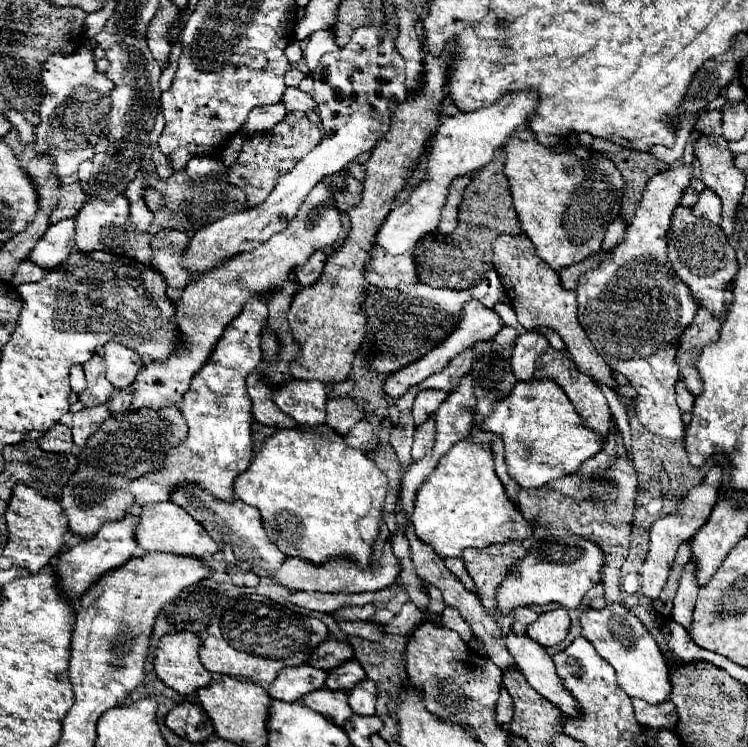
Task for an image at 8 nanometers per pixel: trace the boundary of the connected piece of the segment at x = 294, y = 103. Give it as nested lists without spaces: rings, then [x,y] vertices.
[[[286,88],[282,102],[284,102],[284,106],[286,106],[288,112],[296,112],[296,110],[308,112],[308,110],[312,110],[316,106],[314,98],[310,94],[298,90],[298,88]]]

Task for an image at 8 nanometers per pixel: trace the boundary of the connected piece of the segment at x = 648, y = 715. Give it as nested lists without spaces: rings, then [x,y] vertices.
[[[632,700],[634,704],[634,714],[636,714],[636,720],[642,724],[642,726],[650,726],[650,728],[668,728],[672,724],[678,722],[678,712],[676,712],[676,706],[668,700],[668,702],[662,702],[660,706],[646,706],[646,702],[640,702],[640,700]]]

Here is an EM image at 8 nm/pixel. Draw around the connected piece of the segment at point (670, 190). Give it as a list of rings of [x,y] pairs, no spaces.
[[[692,130],[684,148],[684,162],[650,178],[636,216],[626,228],[624,240],[604,252],[598,266],[584,272],[576,286],[578,322],[592,346],[612,370],[624,374],[630,386],[636,388],[638,396],[634,404],[642,426],[670,440],[684,438],[682,412],[674,394],[678,382],[674,358],[684,328],[694,320],[698,302],[666,258],[666,232],[674,208],[690,186],[694,142],[698,138],[700,130]]]

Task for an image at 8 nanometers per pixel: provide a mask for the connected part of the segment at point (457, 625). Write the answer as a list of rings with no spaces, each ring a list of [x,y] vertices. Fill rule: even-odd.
[[[450,606],[444,608],[444,624],[446,624],[450,630],[458,632],[460,638],[464,640],[464,644],[470,642],[470,638],[472,638],[472,630],[470,630],[470,626],[460,618],[458,610],[454,610],[454,608],[450,608]]]

